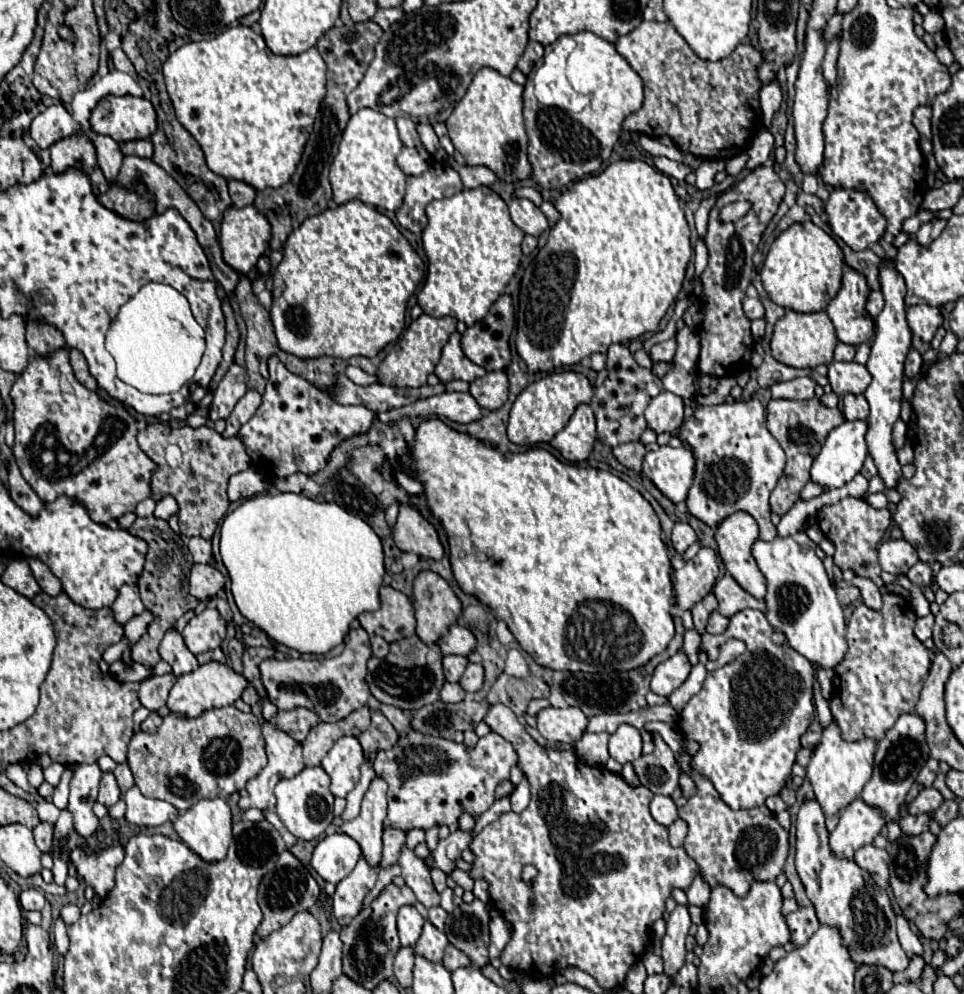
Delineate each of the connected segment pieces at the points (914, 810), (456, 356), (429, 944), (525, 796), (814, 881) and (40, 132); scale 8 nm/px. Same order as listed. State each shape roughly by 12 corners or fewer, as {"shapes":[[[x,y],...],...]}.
{"shapes":[[[933,787],[921,789],[909,805],[911,815],[931,815],[943,795]],[[455,331],[441,351],[435,375],[443,383],[485,375],[465,357]],[[425,921],[415,943],[417,955],[441,963],[449,941],[445,933]],[[523,781],[511,795],[511,807],[521,813],[529,805],[529,783]],[[817,801],[797,815],[797,873],[857,965],[905,971],[887,893],[829,849]],[[59,105],[33,119],[29,135],[39,149],[83,131]]]}

